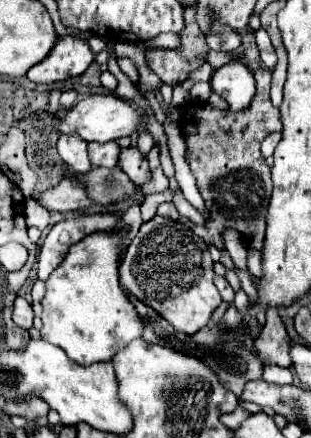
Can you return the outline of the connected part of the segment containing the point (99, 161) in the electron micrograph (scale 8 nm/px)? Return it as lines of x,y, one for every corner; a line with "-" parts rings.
109,141
109,143
91,143
87,151
93,167
115,167
119,161
121,149
115,141

